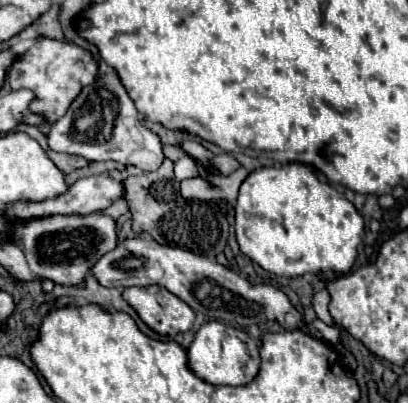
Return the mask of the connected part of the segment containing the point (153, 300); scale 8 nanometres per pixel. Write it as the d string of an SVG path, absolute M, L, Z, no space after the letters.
M125 287L123 299L161 335L175 337L177 333L189 331L195 323L193 309L171 291L165 291L165 287Z

